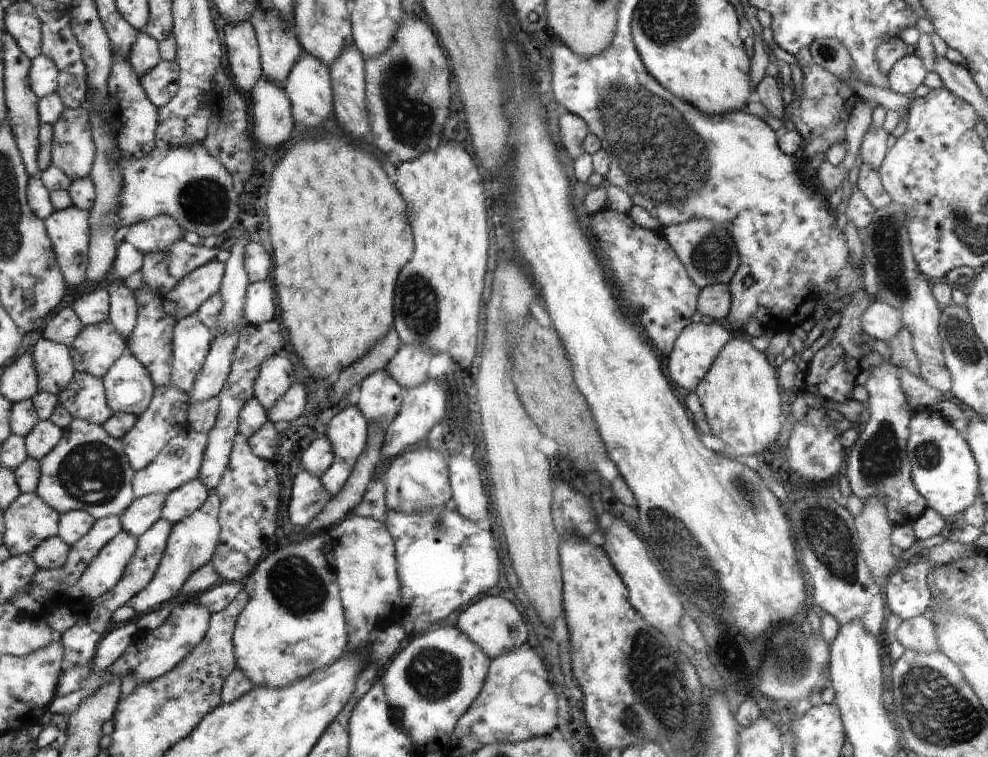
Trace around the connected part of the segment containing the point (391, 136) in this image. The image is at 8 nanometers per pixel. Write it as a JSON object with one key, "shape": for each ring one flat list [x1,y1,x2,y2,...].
{"shape":[[407,11,388,49,366,58,366,106,374,144,382,152,396,152,399,162,418,158,440,144,442,124,450,106,450,72,446,54,434,30]]}

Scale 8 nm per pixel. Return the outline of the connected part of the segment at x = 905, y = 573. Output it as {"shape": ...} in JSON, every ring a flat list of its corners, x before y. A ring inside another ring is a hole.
{"shape":[[929,560,923,564,909,564,906,568,899,569,887,578,887,583,884,584,884,595,887,596,888,609,892,610,895,616,904,621,925,615,932,602,930,585,927,583,927,579,932,574,932,568,936,568,936,566,942,565,936,565]]}

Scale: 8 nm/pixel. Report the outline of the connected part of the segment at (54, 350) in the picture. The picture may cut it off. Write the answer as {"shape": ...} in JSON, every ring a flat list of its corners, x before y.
{"shape":[[42,336,33,356,38,367,40,391,58,396,64,393,78,372,71,348]]}

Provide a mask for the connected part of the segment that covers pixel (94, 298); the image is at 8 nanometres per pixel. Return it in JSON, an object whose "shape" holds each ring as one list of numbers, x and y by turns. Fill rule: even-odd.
{"shape":[[97,286,93,292,85,294,72,306,85,327,103,324,111,316,111,290]]}

